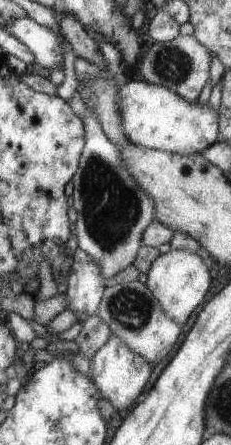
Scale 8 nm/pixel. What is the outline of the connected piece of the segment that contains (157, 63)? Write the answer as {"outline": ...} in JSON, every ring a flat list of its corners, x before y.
{"outline":[[179,35,171,42,151,44,139,59,139,74,151,84,171,89,179,96,198,102,199,94,210,79,211,54,194,35]]}

